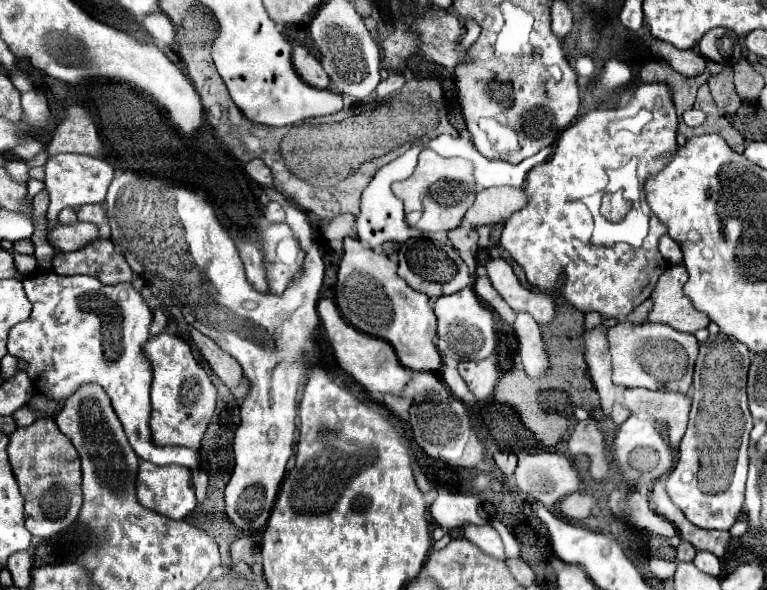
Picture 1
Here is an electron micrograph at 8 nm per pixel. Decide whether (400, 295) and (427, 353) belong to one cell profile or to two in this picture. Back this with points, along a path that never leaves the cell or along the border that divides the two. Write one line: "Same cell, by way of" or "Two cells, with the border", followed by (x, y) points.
Same cell, by way of (412, 324)

